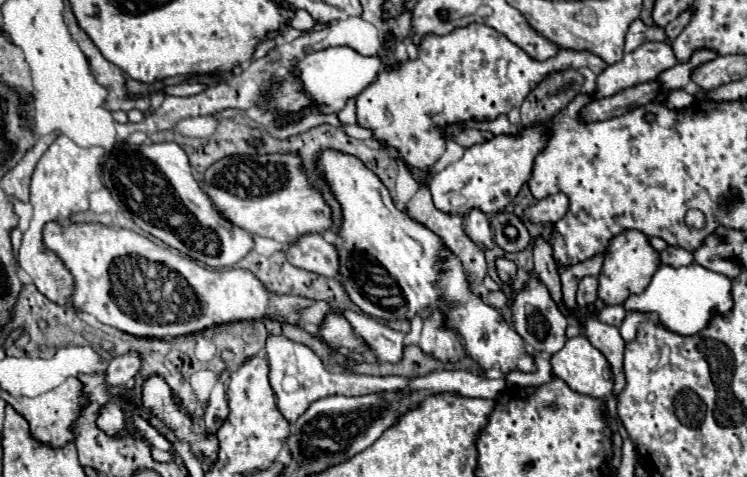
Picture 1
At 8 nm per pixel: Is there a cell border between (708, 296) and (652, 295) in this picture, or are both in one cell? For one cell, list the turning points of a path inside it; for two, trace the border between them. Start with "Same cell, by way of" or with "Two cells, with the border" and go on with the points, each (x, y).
Same cell, by way of (682, 288)

